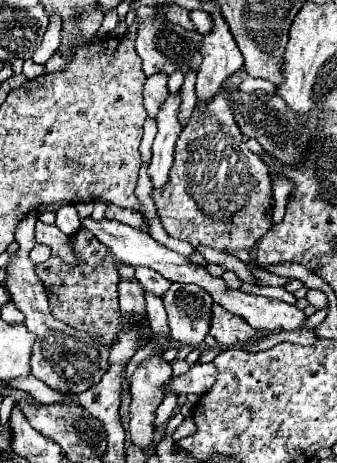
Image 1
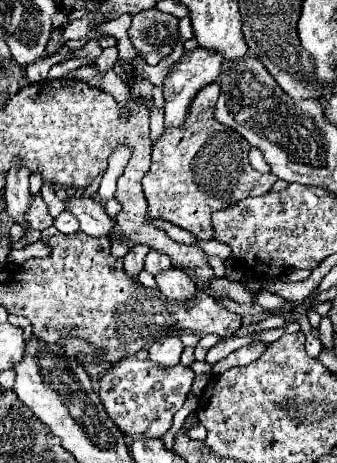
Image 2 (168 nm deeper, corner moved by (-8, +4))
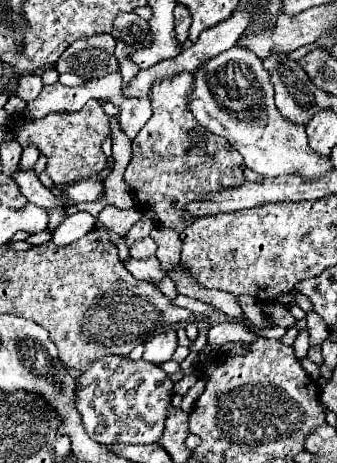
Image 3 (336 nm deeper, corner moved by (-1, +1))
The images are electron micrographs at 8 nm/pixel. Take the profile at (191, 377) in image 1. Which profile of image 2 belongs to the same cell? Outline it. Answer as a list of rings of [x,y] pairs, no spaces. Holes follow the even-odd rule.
[[[134,356],[130,358],[124,358],[120,362],[116,362],[106,374],[104,374],[104,380],[100,380],[100,388],[98,388],[98,394],[104,402],[104,408],[108,412],[108,416],[116,422],[116,426],[132,436],[132,438],[160,438],[172,424],[172,416],[180,410],[180,406],[184,404],[186,396],[190,394],[192,390],[192,384],[194,384],[194,378],[196,378],[196,372],[188,366],[182,366],[182,364],[176,364],[172,368],[160,368],[158,364],[154,364],[152,360],[136,360]]]

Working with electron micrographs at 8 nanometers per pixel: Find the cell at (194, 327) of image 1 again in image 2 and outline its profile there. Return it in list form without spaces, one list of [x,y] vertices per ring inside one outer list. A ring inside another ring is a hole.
[[[176,268],[156,276],[156,284],[158,284],[158,290],[164,296],[174,298],[182,306],[188,306],[188,302],[192,302],[194,294],[198,292],[196,286],[188,280],[188,276],[182,270],[176,270]]]

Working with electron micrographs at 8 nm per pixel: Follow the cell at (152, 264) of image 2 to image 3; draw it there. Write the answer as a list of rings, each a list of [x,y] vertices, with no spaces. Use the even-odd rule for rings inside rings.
[[[145,237],[145,239],[135,241],[135,243],[129,247],[129,255],[131,255],[133,259],[145,259],[145,257],[149,257],[149,255],[155,255],[155,249],[157,249],[157,245],[153,243],[153,239],[151,239],[151,237]]]

